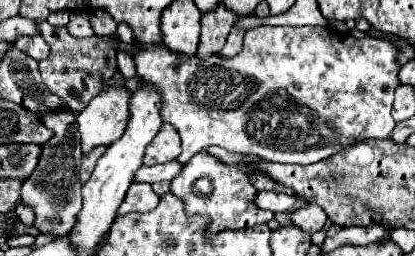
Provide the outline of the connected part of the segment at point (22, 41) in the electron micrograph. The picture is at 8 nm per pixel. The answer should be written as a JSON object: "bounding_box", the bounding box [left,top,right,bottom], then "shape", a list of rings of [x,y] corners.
{"bounding_box":[16,36,48,60],"shape":[[[22,36],[16,40],[16,46],[20,50],[24,50],[26,54],[30,54],[34,60],[44,60],[48,58],[48,44],[42,40],[42,36]]]}

